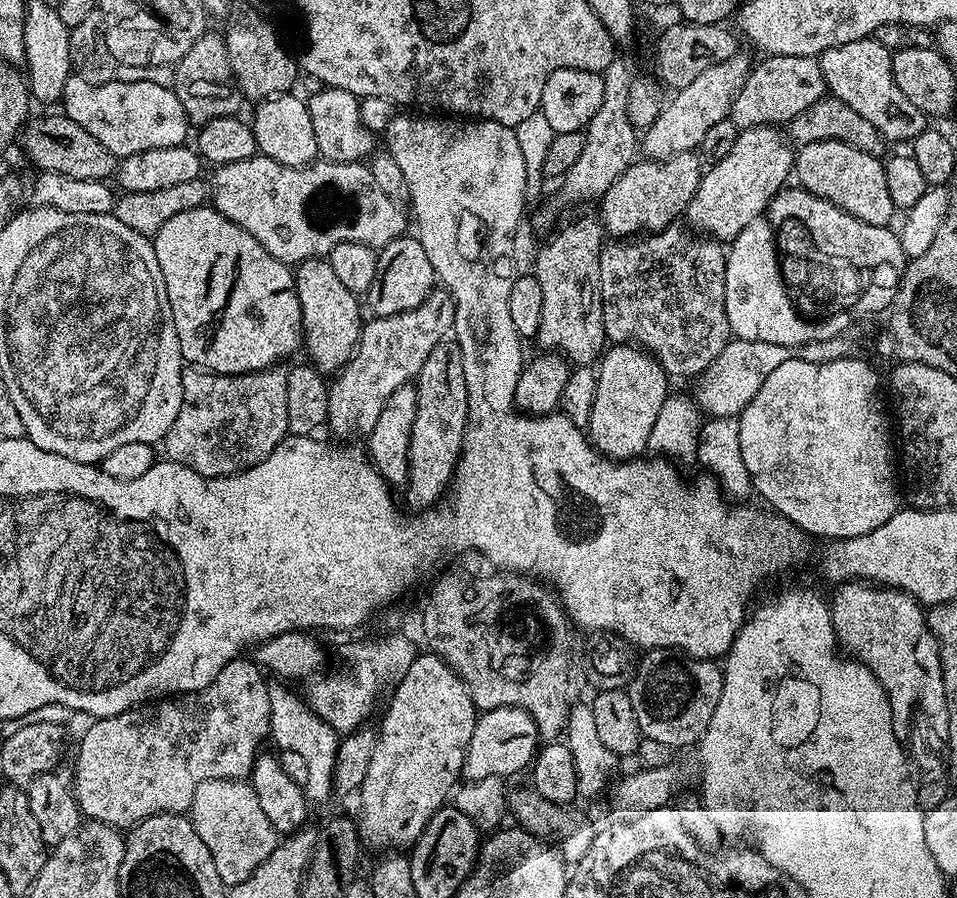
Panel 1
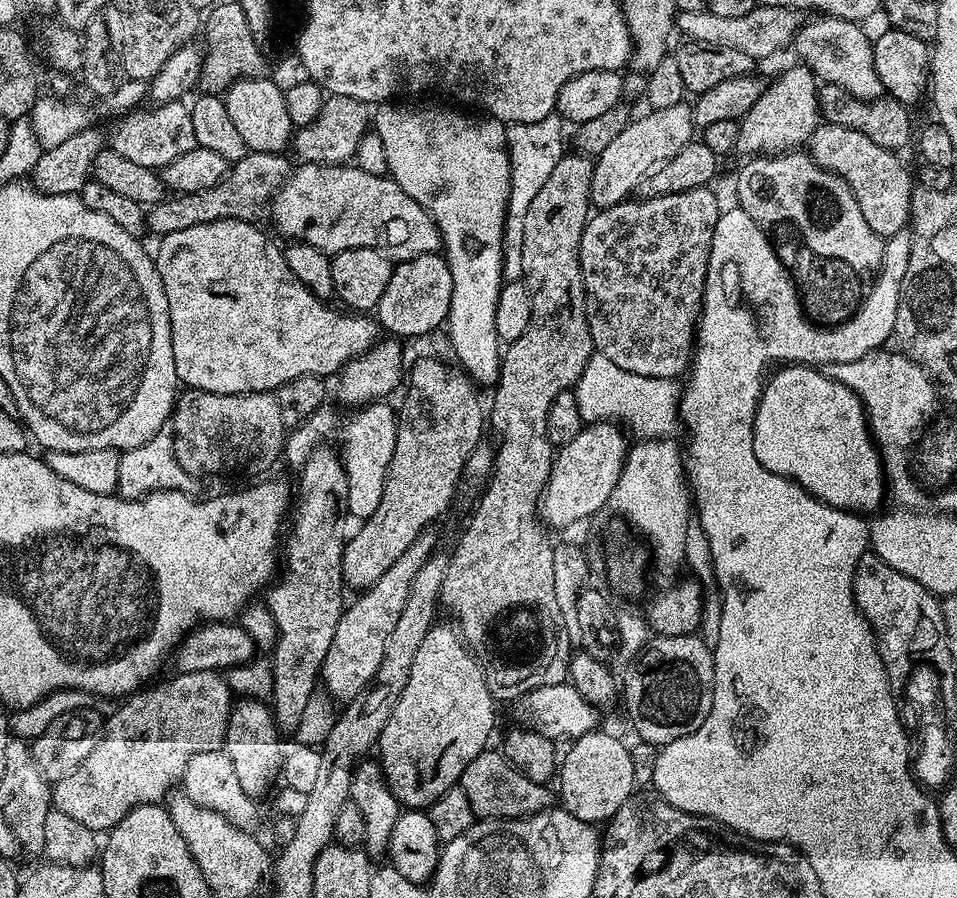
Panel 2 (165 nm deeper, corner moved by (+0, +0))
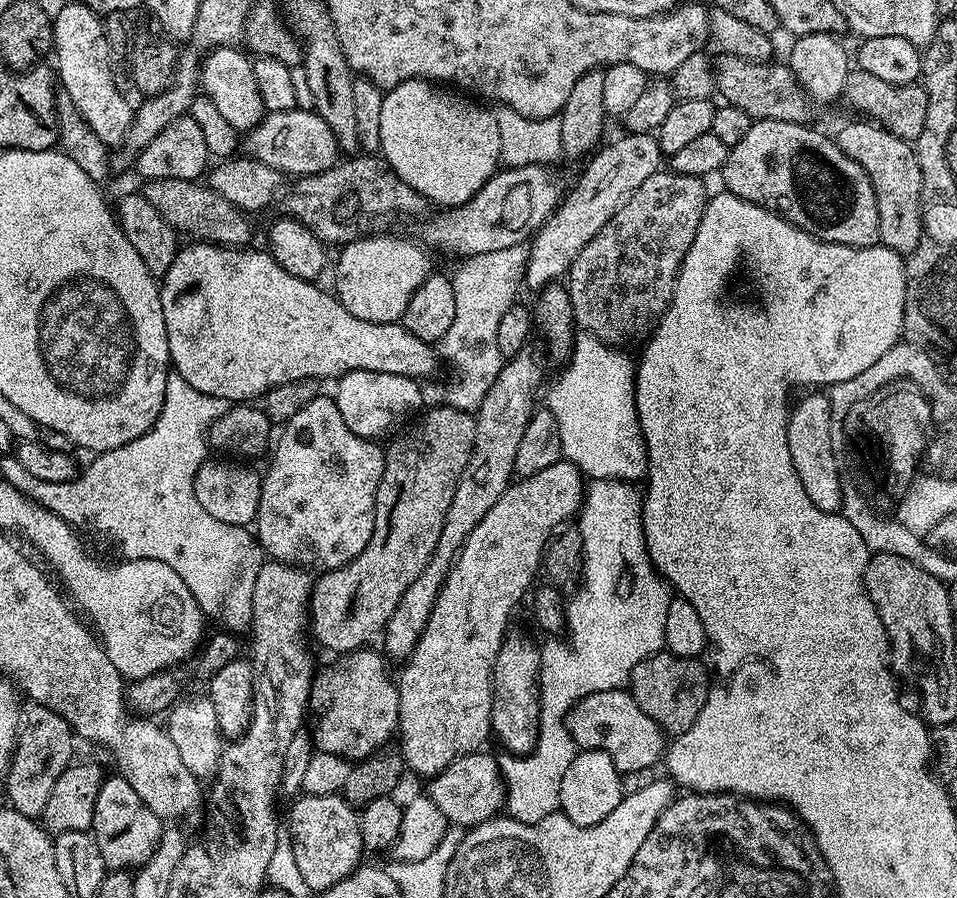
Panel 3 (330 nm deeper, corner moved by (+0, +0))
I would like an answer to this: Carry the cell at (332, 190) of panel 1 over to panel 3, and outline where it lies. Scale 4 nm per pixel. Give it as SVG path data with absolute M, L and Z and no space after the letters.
M531 164L521 168L505 167L497 171L495 177L484 184L478 190L474 199L467 204L449 207L440 210L436 220L425 219L424 229L421 230L419 239L429 249L437 248L440 252L449 252L452 256L467 258L478 254L490 254L490 250L506 250L510 246L525 243L537 230L542 227L555 210L562 199L562 188L560 192L560 180L552 173L551 167L543 164Z

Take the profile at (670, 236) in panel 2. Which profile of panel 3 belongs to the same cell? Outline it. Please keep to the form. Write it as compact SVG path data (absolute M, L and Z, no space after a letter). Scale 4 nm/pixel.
M671 170L656 172L650 178L646 178L646 182L642 182L642 186L638 186L638 190L634 190L634 194L625 200L622 210L618 210L618 214L614 214L614 218L610 218L610 222L606 222L606 226L602 226L602 230L598 230L598 234L594 234L594 238L590 238L590 242L586 242L582 254L578 254L578 258L574 258L566 277L566 287L570 294L572 314L576 318L577 329L586 331L591 336L597 336L603 344L613 346L628 346L624 344L632 344L635 340L647 341L656 325L659 324L664 311L672 304L672 295L680 267L694 242L694 234L698 234L698 222L702 222L704 207L708 205L710 199L710 192L704 189L704 184L705 181L699 176L687 176Z

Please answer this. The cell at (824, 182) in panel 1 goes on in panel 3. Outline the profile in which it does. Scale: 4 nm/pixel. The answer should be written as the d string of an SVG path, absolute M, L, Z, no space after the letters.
M856 118L853 124L835 133L834 139L842 154L854 158L854 162L866 170L866 178L870 178L870 186L874 186L874 198L878 202L880 244L894 250L902 258L911 256L924 236L920 213L922 170L918 170L915 147L909 141L898 138L879 124L864 118Z

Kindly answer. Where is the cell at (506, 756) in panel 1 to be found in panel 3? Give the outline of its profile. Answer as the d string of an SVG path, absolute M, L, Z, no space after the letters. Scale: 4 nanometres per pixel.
M615 688L614 690L606 690L605 692L590 694L586 698L582 698L568 711L567 722L572 741L576 743L577 749L589 748L590 750L602 750L606 754L610 754L614 766L621 774L634 770L656 768L659 765L659 760L661 763L662 757L666 752L666 733L664 729L659 728L653 722L650 714L646 714L646 710L642 710L642 706L638 706L638 702L632 696L631 691L628 690Z

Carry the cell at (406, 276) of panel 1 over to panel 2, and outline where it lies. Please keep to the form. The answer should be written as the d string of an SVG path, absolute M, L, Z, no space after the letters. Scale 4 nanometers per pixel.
M431 252L399 261L392 269L390 282L386 282L386 290L382 290L382 298L376 303L375 319L393 337L424 336L447 321L453 290L450 266L443 255Z

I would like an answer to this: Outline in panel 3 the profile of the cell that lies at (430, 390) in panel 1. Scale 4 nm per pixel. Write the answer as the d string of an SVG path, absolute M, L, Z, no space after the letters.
M432 406L420 418L416 425L413 423L407 430L401 431L391 441L392 445L387 445L382 478L376 491L374 534L370 534L370 542L366 550L362 550L358 558L343 564L341 568L333 568L320 574L320 577L318 575L315 577L312 599L308 606L310 636L328 652L336 652L335 654L355 652L363 649L367 645L364 643L375 632L376 635L383 633L390 614L394 614L398 606L400 596L406 594L406 586L410 586L410 582L414 582L414 578L422 574L426 562L430 562L438 546L438 538L446 522L446 510L450 510L454 490L458 490L462 470L466 470L466 462L472 453L476 417L473 413L463 412L457 408Z

